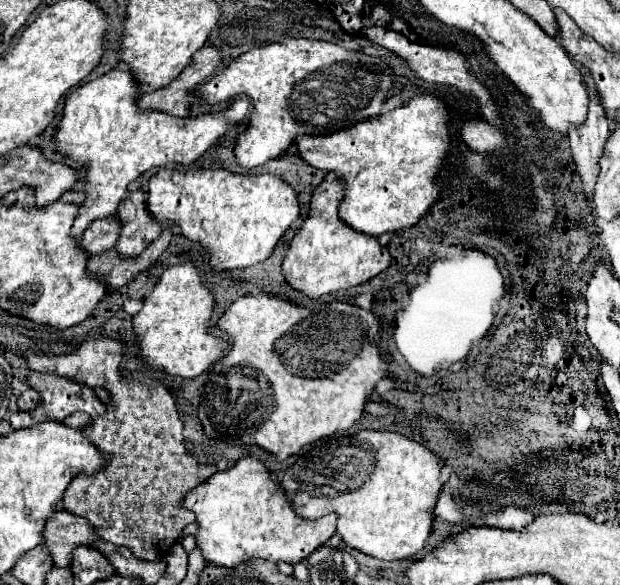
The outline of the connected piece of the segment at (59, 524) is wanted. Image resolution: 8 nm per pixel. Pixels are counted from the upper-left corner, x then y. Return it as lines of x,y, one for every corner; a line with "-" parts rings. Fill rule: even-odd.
58,510
52,516
48,516
42,546
48,548
54,566
70,566
72,550
76,546
92,542
94,538
98,536
94,534
94,528
88,524
88,520
72,516
66,510

